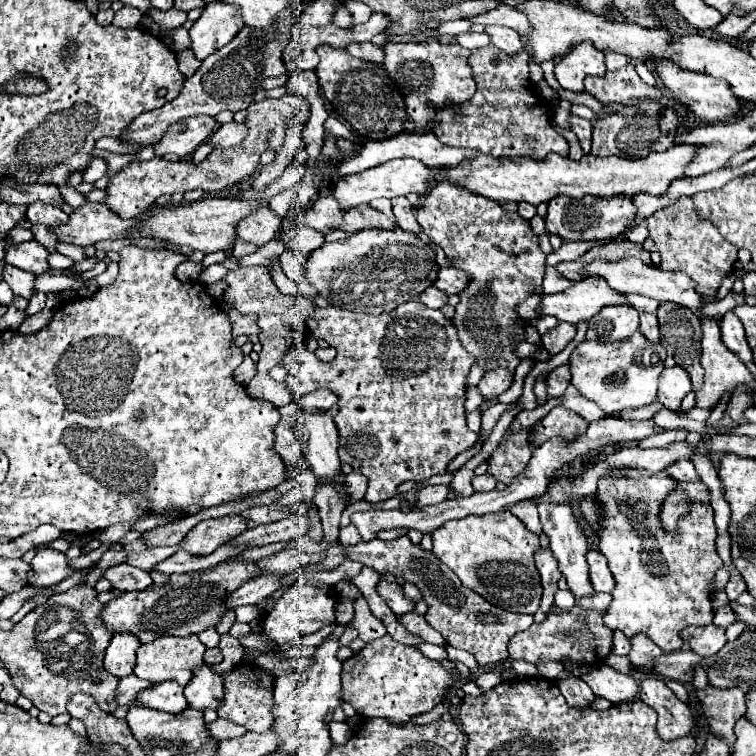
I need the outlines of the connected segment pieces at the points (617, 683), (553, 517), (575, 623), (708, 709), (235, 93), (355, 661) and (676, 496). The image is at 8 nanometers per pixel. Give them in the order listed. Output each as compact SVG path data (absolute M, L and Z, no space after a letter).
M601 665L583 675L583 681L593 689L597 697L603 697L611 703L633 701L639 693L639 685L631 675L623 675L609 665Z
M537 503L539 507L539 517L541 517L541 525L545 535L551 541L551 551L557 557L559 563L559 571L565 575L569 591L573 593L575 601L583 599L583 597L591 597L595 595L591 581L589 581L589 567L585 561L585 553L587 553L587 541L585 535L581 533L579 525L575 523L575 517L571 513L571 505L557 505L557 503Z
M573 605L571 611L563 611L559 609L557 613L555 611L549 611L547 613L547 619L543 623L537 623L537 625L531 625L527 631L521 631L519 635L513 635L511 637L511 643L509 643L509 655L511 659L523 659L527 663L547 663L547 661L559 661L559 663L581 663L581 665L593 665L593 663L601 663L603 657L609 655L611 647L613 647L613 631L605 627L603 623L603 615L605 611L587 611L583 609L581 605Z
M709 685L705 691L697 691L697 697L699 697L703 713L711 725L711 731L715 735L719 735L733 751L733 745L737 741L733 727L735 727L737 719L741 719L745 715L743 691L739 691L737 687L715 689Z
M287 7L285 11L281 11L281 15L273 21L275 29L275 37L267 37L269 33L263 29L253 29L253 27L243 27L231 43L223 45L219 51L215 51L213 55L209 55L201 67L195 71L195 75L191 75L189 79L185 79L185 85L179 93L179 97L171 103L165 103L163 107L155 109L155 111L147 111L143 115L139 115L133 123L131 123L131 131L127 131L127 141L131 143L155 143L159 141L165 131L177 123L179 119L185 117L193 117L193 115L217 115L225 109L231 109L233 113L245 109L247 105L253 103L253 97L257 91L261 91L263 81L269 77L277 77L285 73L283 61L281 61L281 53L287 47L289 39L291 39L291 29L293 29L293 11L291 7Z
M385 635L385 637L379 637L371 643L367 643L359 653L355 653L347 661L343 661L341 679L343 679L343 685L345 685L345 701L351 703L353 709L359 715L363 715L367 719L389 717L389 719L395 719L395 723L407 723L413 715L431 711L439 703L439 697L443 695L443 689L453 683L453 677L441 667L439 661L433 661L433 659L425 657L415 647L397 643L391 635Z
M685 481L667 493L659 511L663 531L677 531L679 519L683 519L695 503L709 505L709 489L703 481Z

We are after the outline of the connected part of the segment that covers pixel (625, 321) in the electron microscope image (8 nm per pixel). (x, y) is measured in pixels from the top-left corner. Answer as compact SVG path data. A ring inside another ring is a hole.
M631 305L603 307L599 315L589 321L585 339L595 341L623 341L639 329L639 311Z

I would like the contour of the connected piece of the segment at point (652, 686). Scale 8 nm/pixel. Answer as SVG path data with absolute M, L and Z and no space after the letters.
M649 677L641 683L641 701L657 711L657 733L663 741L675 741L691 733L695 719L685 703L665 685L665 681Z

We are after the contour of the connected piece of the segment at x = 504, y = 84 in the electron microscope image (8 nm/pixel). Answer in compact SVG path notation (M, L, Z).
M495 45L475 49L469 57L469 65L473 69L477 93L471 97L471 101L455 109L437 111L435 119L439 125L435 125L433 133L439 135L441 143L451 147L475 147L481 153L497 158L533 157L543 160L549 153L567 155L569 143L561 139L555 129L551 129L553 111L549 109L549 103L527 89L527 59L529 57L525 51L511 57Z

